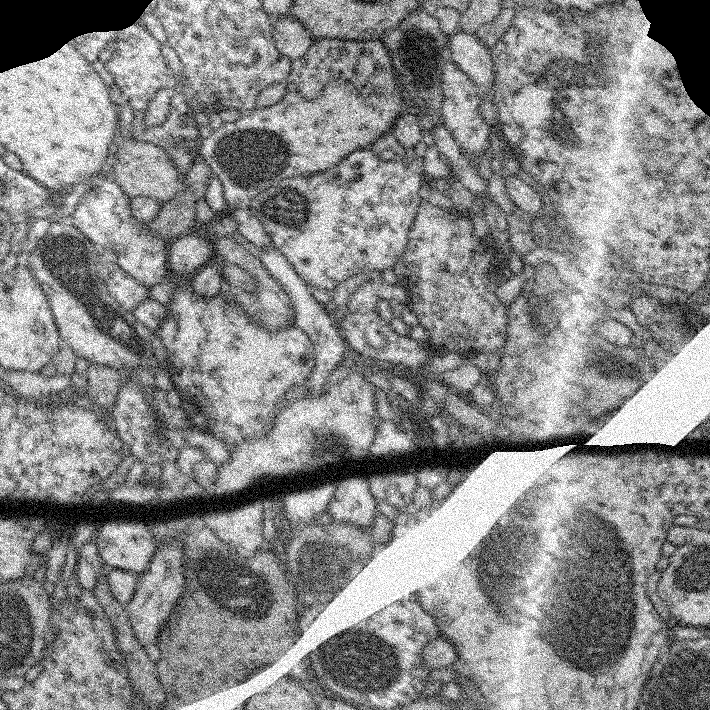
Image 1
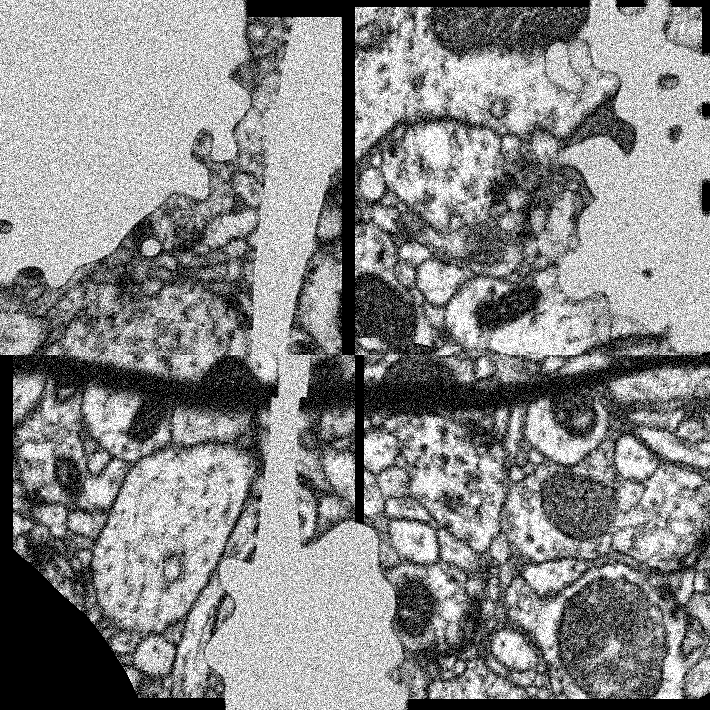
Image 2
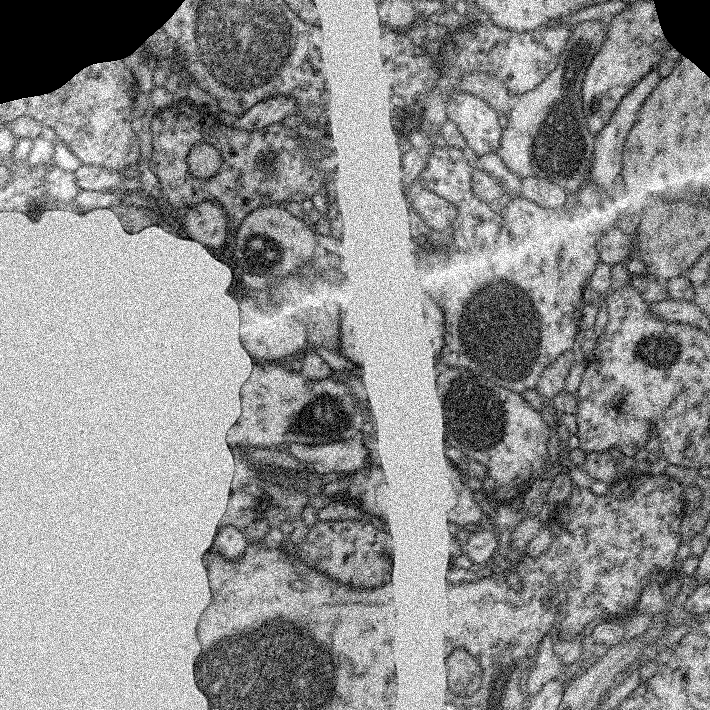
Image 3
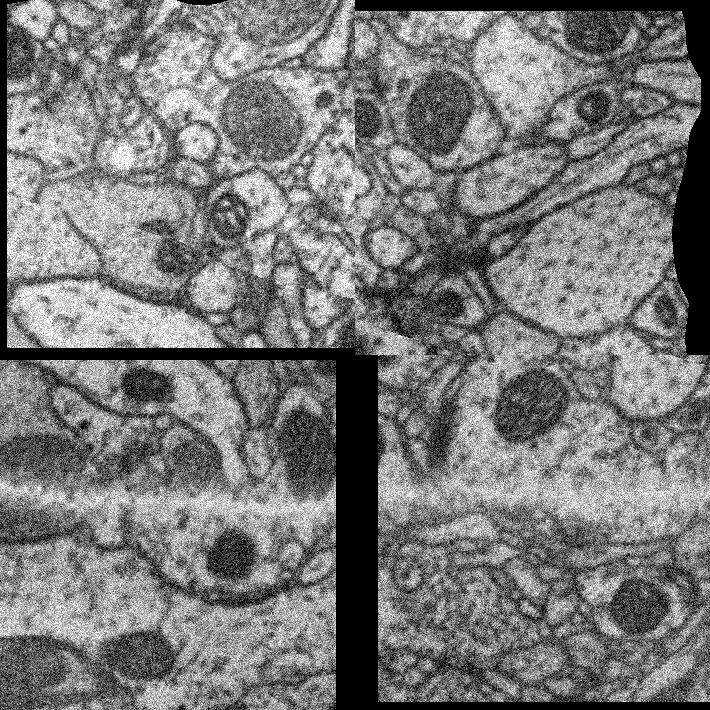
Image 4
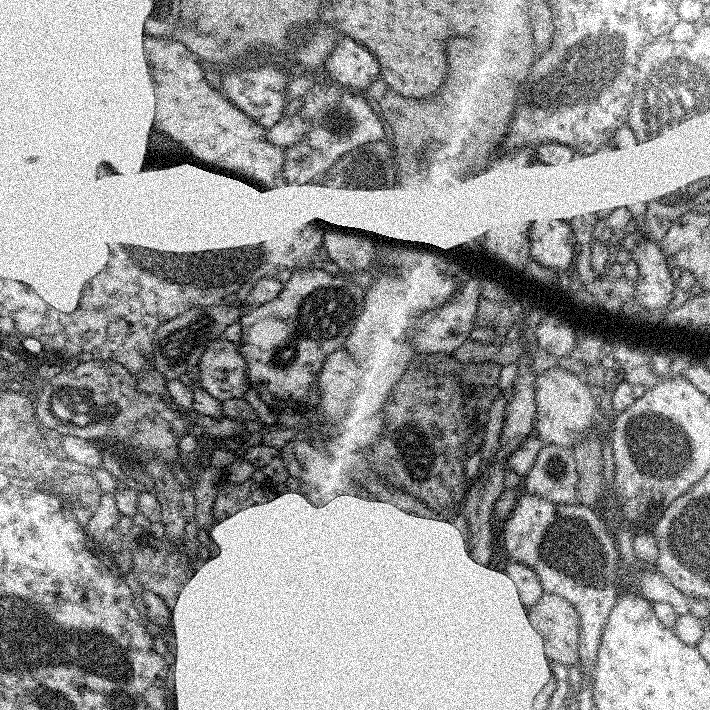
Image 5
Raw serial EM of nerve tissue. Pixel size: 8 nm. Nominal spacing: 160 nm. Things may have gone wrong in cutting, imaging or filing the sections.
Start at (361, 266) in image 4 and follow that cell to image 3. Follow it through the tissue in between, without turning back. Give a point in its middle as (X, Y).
(448, 174)

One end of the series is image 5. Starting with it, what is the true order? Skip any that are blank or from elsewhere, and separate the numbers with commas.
5, 1, 3, 2, 4

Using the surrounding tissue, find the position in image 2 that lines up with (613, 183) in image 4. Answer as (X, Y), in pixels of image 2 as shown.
(182, 601)

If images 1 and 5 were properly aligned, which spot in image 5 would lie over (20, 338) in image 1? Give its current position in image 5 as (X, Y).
(667, 412)

